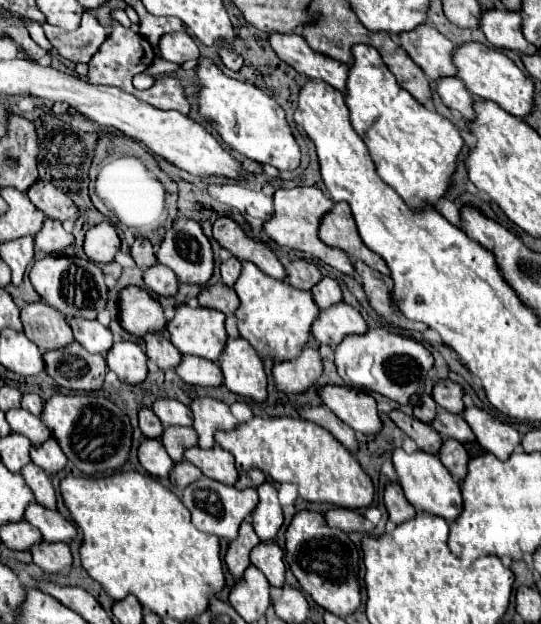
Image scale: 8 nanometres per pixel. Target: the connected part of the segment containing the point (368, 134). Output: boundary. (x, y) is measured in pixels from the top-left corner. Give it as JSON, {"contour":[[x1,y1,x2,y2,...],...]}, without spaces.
{"contour":[[354,45,352,53,354,65,350,67,346,83,346,105,350,109,352,127,364,139,378,175,398,191,410,209,436,207,452,185,464,139,446,117,426,109,396,85,396,79,374,47]]}

